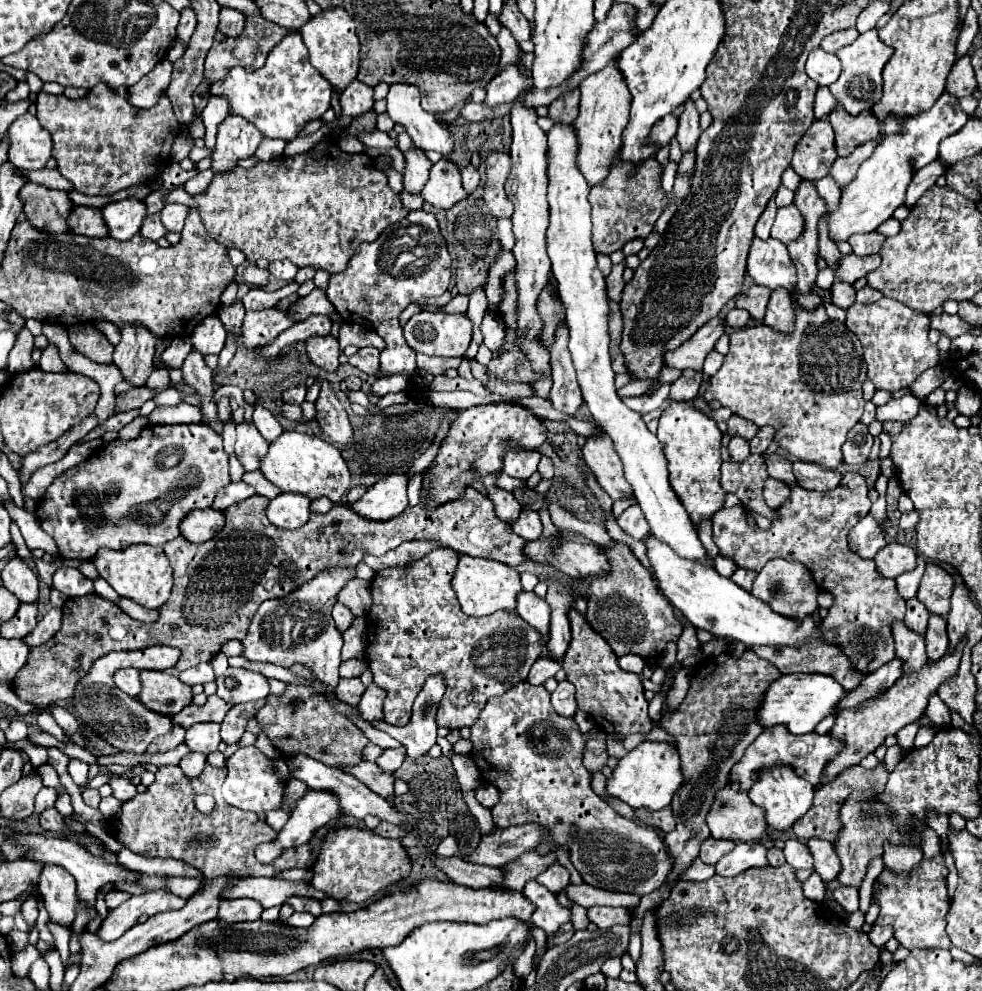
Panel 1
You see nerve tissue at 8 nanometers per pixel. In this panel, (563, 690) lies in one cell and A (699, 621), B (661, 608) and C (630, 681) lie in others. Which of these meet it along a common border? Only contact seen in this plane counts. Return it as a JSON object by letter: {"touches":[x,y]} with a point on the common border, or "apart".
{"A":"apart","B":"apart","C":{"touches":[574,692]}}

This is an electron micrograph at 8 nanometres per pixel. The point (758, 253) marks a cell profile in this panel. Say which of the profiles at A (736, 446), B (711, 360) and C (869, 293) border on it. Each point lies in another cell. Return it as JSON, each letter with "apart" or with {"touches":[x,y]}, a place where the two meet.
{"A":"apart","B":"apart","C":"apart"}

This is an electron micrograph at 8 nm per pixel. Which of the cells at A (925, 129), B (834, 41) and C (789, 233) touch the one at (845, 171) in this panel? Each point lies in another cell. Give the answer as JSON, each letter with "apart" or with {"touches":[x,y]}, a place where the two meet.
{"A":{"touches":[863,162]},"B":"apart","C":"apart"}

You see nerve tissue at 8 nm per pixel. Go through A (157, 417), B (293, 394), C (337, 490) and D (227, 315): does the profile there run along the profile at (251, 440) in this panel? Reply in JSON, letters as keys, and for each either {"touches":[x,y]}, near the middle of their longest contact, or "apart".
{"A":"apart","B":"apart","C":{"touches":[263,457]},"D":"apart"}

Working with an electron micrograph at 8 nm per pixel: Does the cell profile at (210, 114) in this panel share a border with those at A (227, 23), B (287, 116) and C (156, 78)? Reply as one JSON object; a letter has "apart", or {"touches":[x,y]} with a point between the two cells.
{"A":"apart","B":{"touches":[225,99]},"C":"apart"}

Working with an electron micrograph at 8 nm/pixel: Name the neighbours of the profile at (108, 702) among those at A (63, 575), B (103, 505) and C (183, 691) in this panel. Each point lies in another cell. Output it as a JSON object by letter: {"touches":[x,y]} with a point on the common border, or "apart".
{"A":"apart","B":"apart","C":{"touches":[150,709]}}

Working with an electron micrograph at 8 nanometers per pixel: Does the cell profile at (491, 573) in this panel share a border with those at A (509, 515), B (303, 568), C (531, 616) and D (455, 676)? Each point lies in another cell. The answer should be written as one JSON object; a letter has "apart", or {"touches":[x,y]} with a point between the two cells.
{"A":"apart","B":{"touches":[488,558]},"C":{"touches":[516,601]},"D":{"touches":[459,602]}}

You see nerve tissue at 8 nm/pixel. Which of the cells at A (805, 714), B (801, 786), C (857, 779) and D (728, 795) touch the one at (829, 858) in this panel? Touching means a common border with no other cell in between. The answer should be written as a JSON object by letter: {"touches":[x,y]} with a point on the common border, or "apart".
{"A":"apart","B":"apart","C":{"touches":[820,837]},"D":"apart"}

